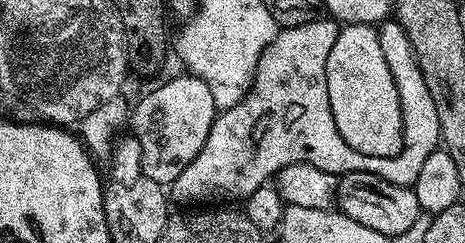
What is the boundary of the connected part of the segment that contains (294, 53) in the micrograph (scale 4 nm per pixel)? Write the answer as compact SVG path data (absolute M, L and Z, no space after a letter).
M323 17L303 22L300 26L289 26L277 33L276 39L260 57L256 79L248 95L234 104L234 108L217 113L203 156L186 164L182 176L170 183L173 203L204 204L207 198L216 198L219 194L224 198L247 200L259 186L275 179L282 168L299 162L337 176L352 170L365 170L399 186L415 183L418 172L422 172L422 164L426 164L426 156L440 146L440 129L434 99L426 89L426 80L422 80L422 72L406 32L395 20L385 21L378 30L382 55L393 74L401 101L404 147L396 158L368 158L356 154L340 138L328 107L326 62L338 26L331 17Z

